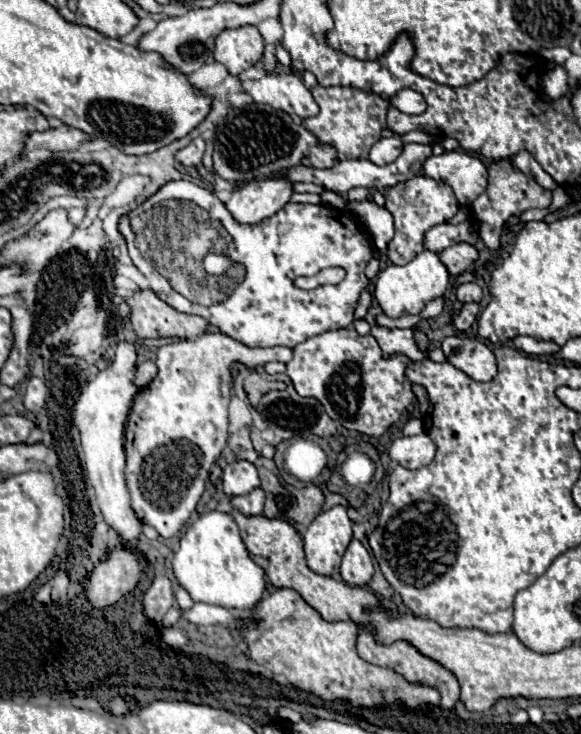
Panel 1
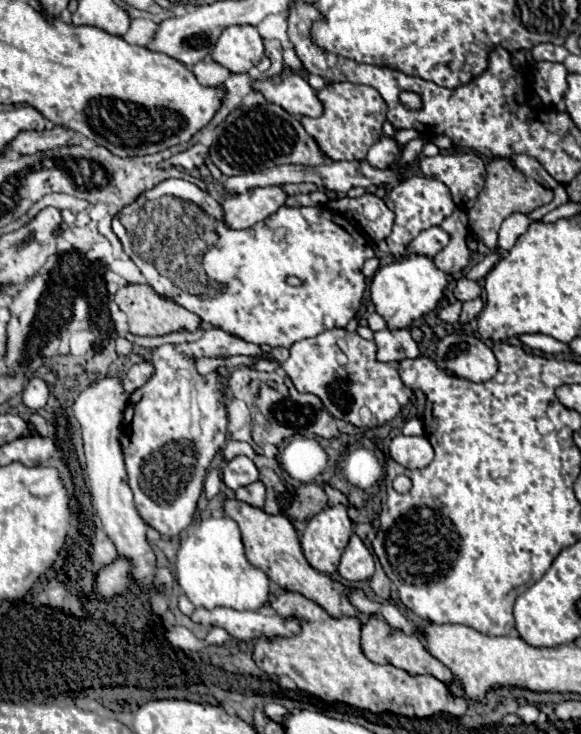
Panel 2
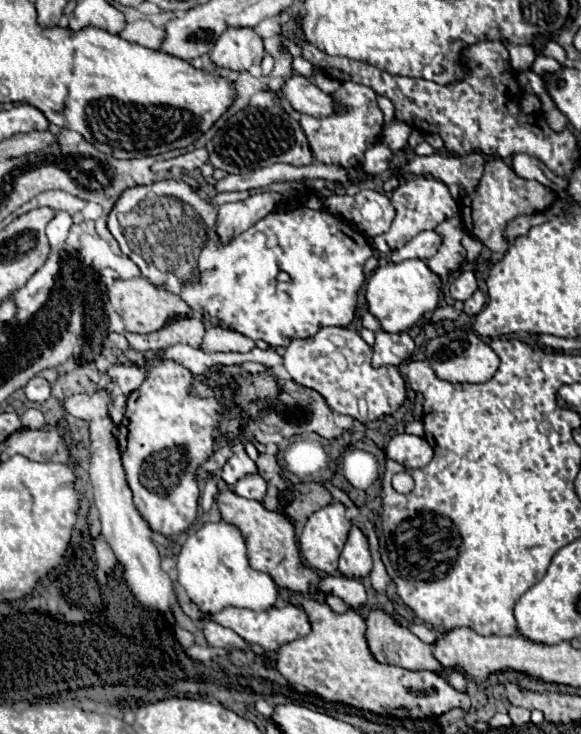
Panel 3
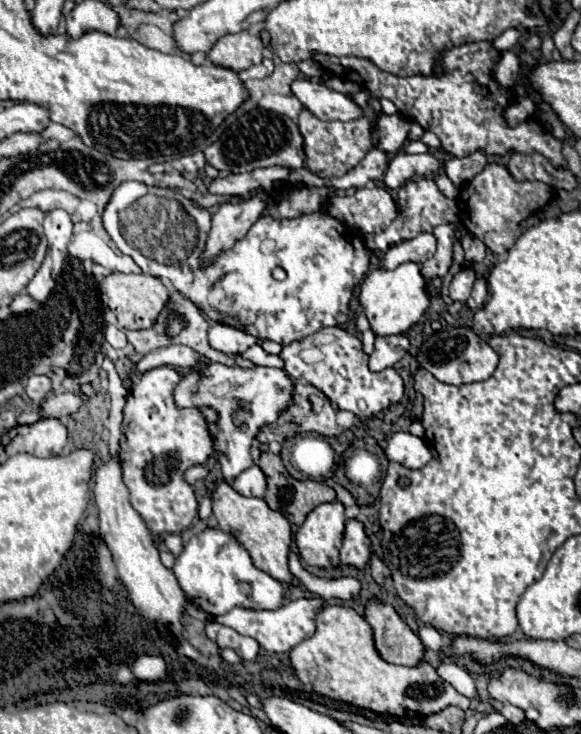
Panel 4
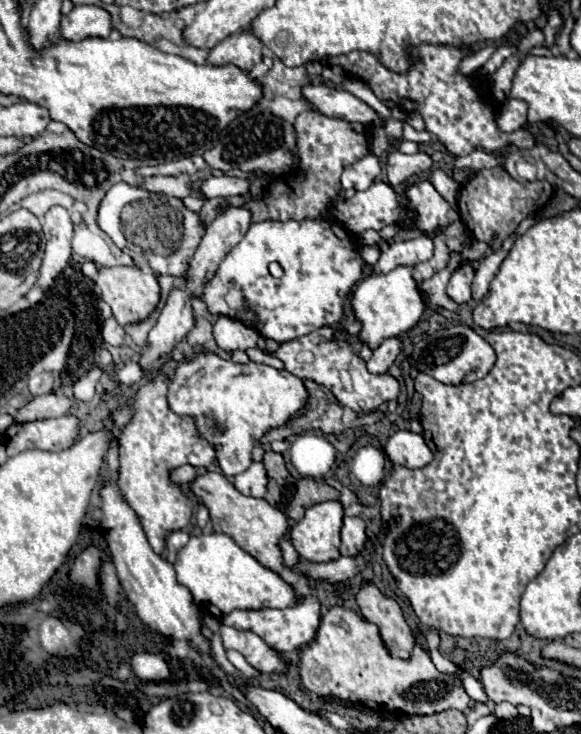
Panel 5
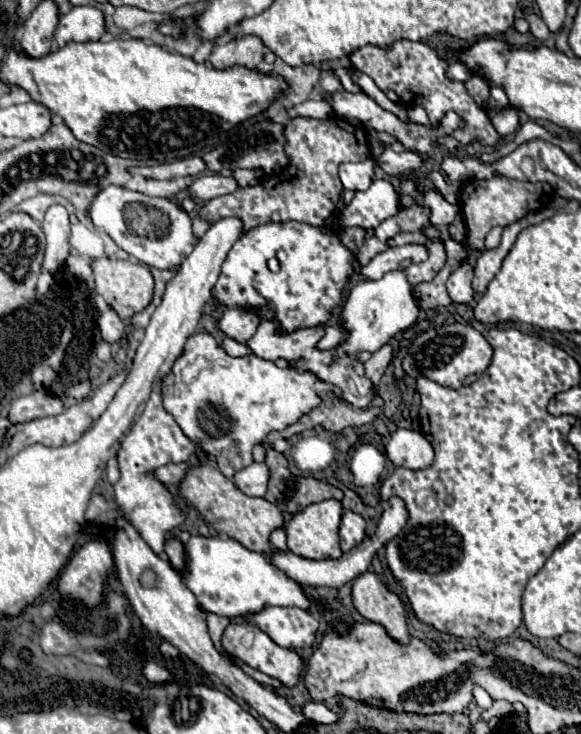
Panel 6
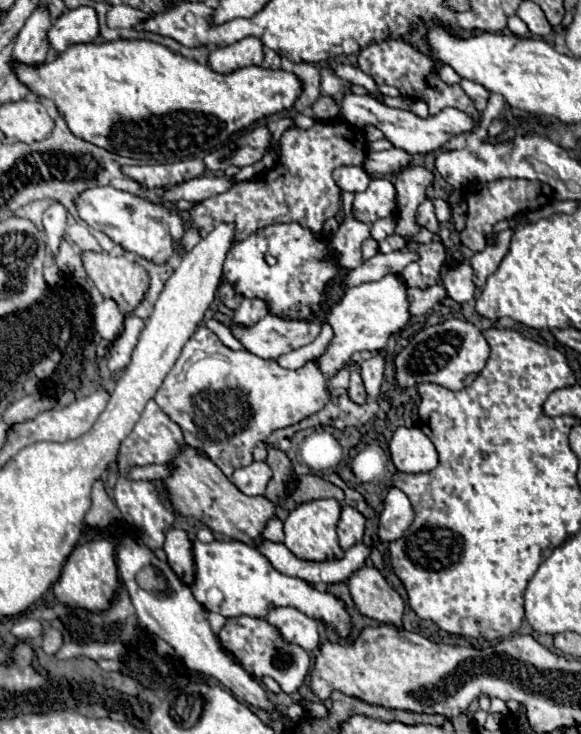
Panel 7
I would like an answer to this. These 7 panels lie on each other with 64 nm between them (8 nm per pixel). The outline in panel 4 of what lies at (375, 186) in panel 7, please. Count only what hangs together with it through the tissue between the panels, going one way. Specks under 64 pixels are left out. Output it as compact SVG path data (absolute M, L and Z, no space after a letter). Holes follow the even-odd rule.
M360 188L354 196L336 194L328 200L326 212L362 234L384 232L398 216L398 208L386 188Z

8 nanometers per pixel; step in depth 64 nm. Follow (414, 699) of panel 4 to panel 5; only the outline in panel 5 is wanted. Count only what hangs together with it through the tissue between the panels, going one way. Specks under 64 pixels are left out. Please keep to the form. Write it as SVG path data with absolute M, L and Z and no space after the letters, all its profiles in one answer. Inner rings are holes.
M334 606L322 616L316 638L298 656L302 684L316 696L332 696L352 704L360 698L360 704L372 710L384 708L400 714L436 714L448 708L468 708L468 694L460 682L454 676L440 674L420 646L414 648L410 660L390 658L378 628L342 606ZM416 650L420 650L420 664L416 664Z

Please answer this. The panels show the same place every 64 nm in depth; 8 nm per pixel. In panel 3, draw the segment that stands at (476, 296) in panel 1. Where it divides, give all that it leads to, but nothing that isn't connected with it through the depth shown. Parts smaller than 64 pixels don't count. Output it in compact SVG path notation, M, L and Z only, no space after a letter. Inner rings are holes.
M466 270L462 272L450 286L450 294L454 300L468 300L474 292L478 290L478 284L476 284L476 276L472 270Z

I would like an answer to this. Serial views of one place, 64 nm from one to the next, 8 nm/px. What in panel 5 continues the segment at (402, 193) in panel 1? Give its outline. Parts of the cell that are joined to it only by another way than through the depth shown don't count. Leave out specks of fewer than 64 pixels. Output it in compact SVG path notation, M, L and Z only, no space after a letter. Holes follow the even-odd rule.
M430 180L408 186L406 200L410 210L414 212L414 230L434 232L436 228L446 228L460 218L456 206L446 202Z

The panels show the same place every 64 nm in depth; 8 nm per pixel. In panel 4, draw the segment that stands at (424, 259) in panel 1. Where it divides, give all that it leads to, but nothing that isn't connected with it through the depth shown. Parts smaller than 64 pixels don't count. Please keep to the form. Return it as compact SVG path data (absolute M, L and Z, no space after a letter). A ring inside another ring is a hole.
M406 262L394 270L386 270L386 268L372 270L362 282L360 304L376 336L408 332L422 318L422 314L430 308L430 292L426 286L426 278L422 274L422 264Z

